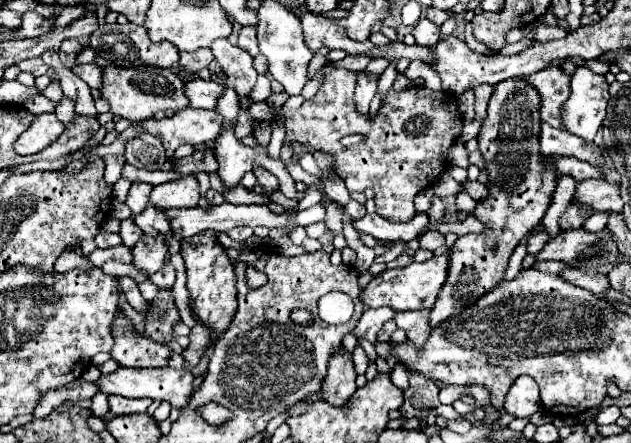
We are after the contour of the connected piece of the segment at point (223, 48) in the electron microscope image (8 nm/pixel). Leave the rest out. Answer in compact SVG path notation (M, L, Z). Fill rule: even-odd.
M226 38L216 40L212 44L212 52L220 68L226 72L228 84L232 84L232 88L236 88L240 96L248 96L258 76L252 66L252 56L244 54L238 46L232 46Z

